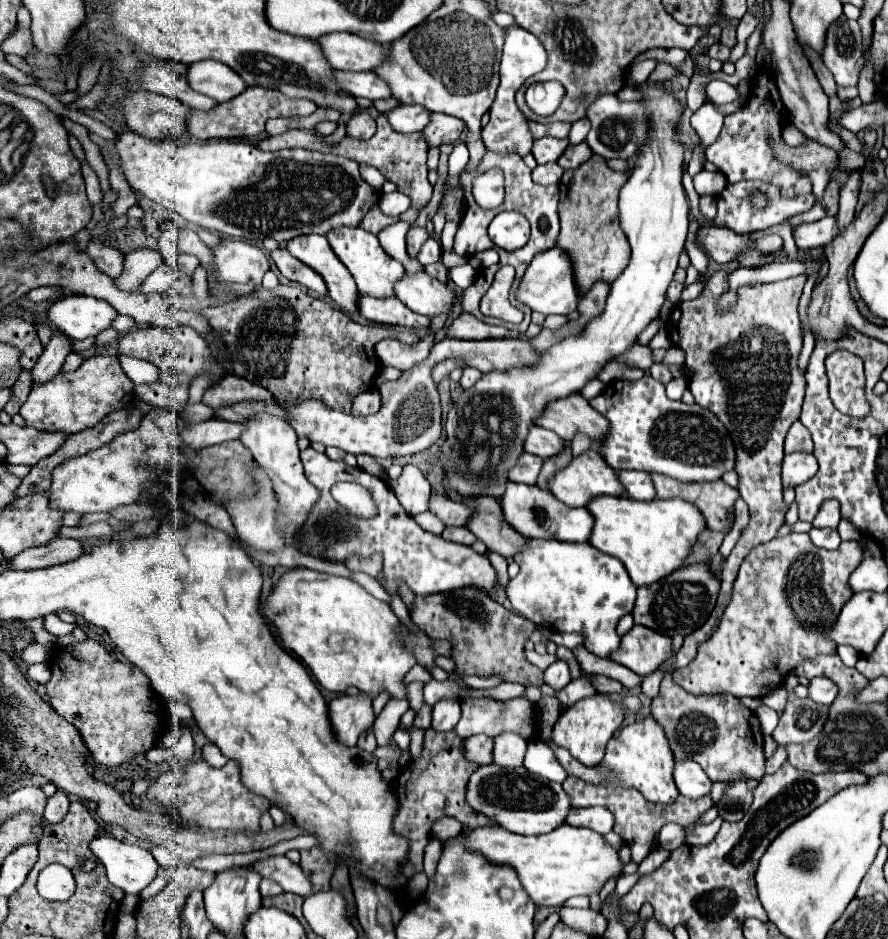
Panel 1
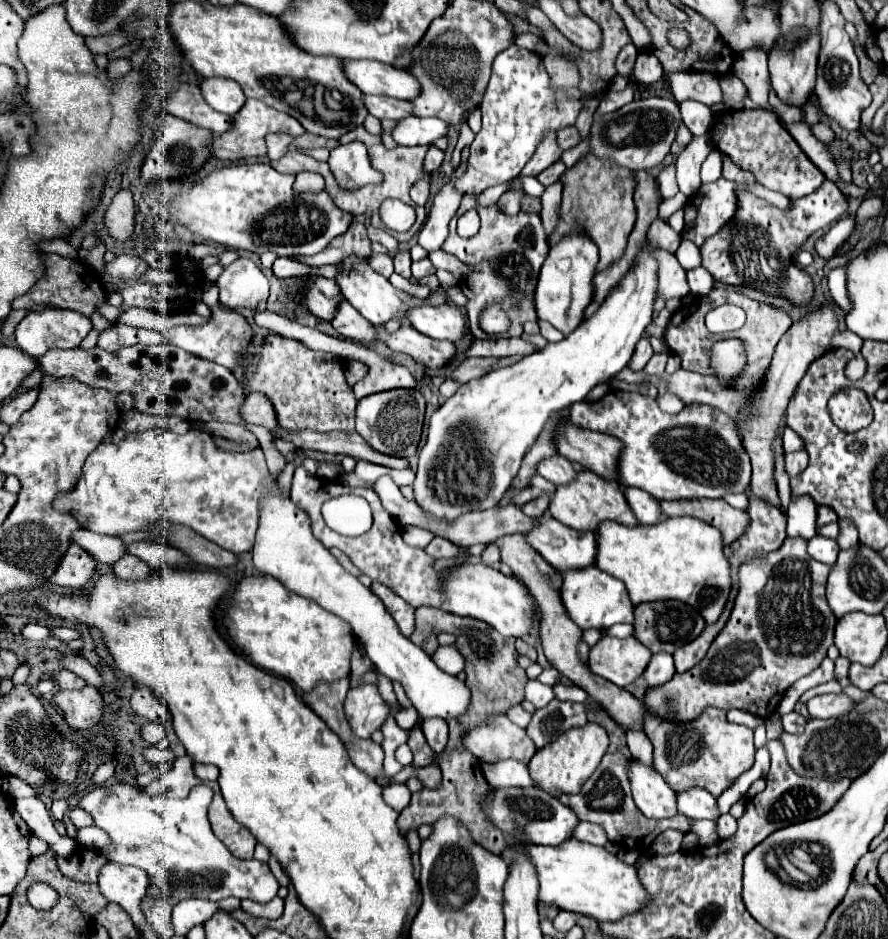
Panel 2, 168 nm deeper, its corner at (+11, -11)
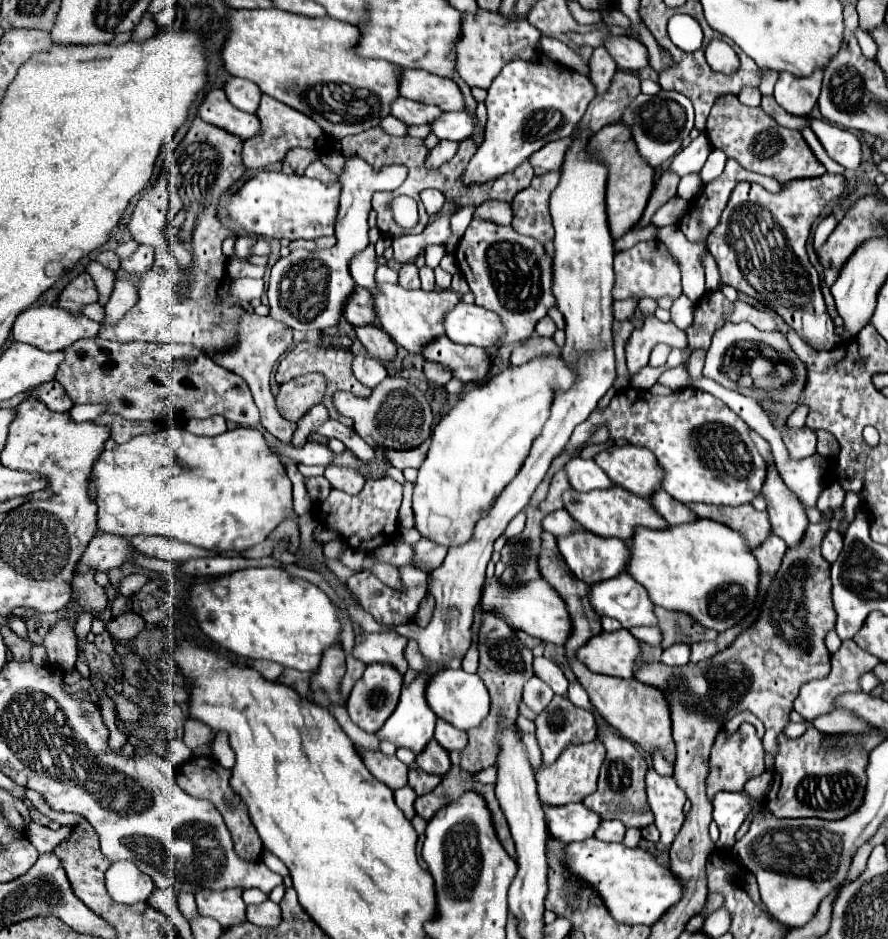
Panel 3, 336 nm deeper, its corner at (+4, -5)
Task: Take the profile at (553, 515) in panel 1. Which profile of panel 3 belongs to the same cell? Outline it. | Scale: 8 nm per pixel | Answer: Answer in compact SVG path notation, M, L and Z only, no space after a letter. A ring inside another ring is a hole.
M575 529L565 537L557 537L557 547L569 565L569 569L575 573L577 579L583 579L585 583L611 579L619 573L625 573L625 561L629 557L629 549L625 547L625 541L615 537L599 537L595 533L589 533L585 529Z

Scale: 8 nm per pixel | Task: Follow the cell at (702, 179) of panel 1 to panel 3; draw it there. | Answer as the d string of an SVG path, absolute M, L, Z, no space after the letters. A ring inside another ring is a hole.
M667 225L659 227L657 241L663 243L669 253L679 261L681 265L681 275L683 275L683 293L697 303L705 295L705 273L701 265L701 253L707 249L705 241L691 243L687 237L681 233L679 227Z

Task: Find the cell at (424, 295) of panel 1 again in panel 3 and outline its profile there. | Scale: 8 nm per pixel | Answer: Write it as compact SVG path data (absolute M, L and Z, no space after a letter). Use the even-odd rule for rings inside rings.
M459 301L443 321L445 335L453 343L477 345L485 349L495 349L501 343L503 325L499 317L479 305L467 305Z

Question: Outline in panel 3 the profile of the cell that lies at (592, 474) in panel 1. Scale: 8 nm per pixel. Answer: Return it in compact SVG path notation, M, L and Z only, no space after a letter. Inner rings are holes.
M611 485L609 489L595 489L589 493L579 493L575 489L567 489L563 493L563 507L583 529L587 529L595 535L601 535L601 537L617 537L617 539L627 541L627 539L631 539L635 525L643 525L649 529L667 527L663 517L659 517L659 513L655 513L655 509L651 507L651 503L645 497L639 497L619 485Z

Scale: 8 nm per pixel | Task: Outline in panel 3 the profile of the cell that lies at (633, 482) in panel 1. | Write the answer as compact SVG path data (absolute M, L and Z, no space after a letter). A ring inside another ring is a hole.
M657 489L649 497L649 501L655 507L655 511L667 521L667 525L679 525L679 523L687 523L687 521L697 519L695 513L691 513L683 503L675 501L673 497L667 497L667 493L663 493L663 489Z

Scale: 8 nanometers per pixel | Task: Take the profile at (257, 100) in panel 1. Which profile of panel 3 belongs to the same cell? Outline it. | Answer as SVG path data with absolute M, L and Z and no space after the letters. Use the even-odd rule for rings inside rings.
M269 95L261 97L257 117L261 121L261 131L255 137L243 141L243 151L241 151L243 165L249 169L263 169L271 163L277 163L287 155L287 151L291 151L295 147L307 147L307 149L319 151L327 143L325 133L319 129L319 125L315 125L315 121L311 121L311 117L307 119L303 113L295 111L293 107L287 107L285 103L281 103L277 99L271 99Z

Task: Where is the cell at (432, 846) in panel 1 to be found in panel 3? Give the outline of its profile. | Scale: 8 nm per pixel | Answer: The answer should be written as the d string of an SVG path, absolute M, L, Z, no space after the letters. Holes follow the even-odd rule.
M405 785L403 789L397 789L395 791L395 801L397 801L397 805L401 807L401 811L405 813L405 817L407 819L413 819L415 817L415 811L413 811L413 801L415 801L415 791L409 787L409 785Z

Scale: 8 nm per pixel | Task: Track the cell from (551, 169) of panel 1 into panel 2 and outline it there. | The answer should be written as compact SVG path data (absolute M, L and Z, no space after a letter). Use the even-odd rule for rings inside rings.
M506 191L500 199L498 199L498 207L500 211L504 211L506 215L516 215L520 211L520 199L522 199L524 191Z

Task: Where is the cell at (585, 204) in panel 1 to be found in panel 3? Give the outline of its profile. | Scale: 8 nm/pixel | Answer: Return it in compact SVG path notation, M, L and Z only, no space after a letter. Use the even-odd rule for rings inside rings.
M623 123L605 125L595 137L589 139L587 153L597 157L609 171L607 175L607 217L611 237L617 241L621 239L633 225L641 219L647 199L653 189L653 175L655 171L647 161L643 161L635 149L635 141L631 141L631 131Z

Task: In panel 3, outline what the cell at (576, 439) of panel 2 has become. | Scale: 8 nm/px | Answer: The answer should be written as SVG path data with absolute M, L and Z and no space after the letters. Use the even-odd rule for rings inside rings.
M611 445L595 455L595 463L619 487L635 495L651 495L659 487L659 467L649 449L637 445Z

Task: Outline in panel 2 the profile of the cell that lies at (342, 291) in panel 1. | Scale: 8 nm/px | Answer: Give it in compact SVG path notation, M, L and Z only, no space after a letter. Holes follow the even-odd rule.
M342 301L338 315L332 321L332 327L344 337L350 339L354 343L362 343L362 345L372 345L376 343L376 331L374 325L368 323L348 301Z

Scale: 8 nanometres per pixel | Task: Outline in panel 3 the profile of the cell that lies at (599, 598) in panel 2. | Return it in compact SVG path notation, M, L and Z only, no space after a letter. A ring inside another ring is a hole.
M629 573L589 585L589 601L599 615L619 619L625 629L633 625L657 625L647 591Z

